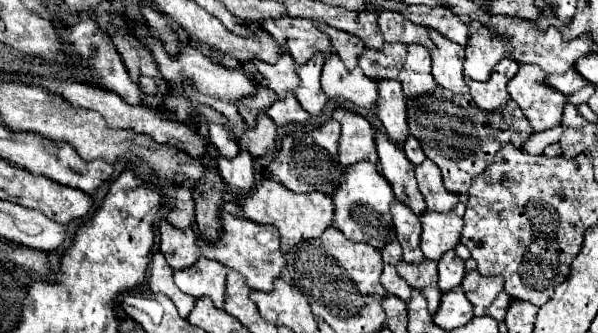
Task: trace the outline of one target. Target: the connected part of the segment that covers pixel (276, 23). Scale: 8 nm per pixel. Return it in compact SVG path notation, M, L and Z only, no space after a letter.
M286 16L280 20L262 20L262 28L266 28L266 32L270 32L278 42L288 44L288 52L296 64L304 64L316 54L322 54L324 58L334 54L330 38L310 20Z

